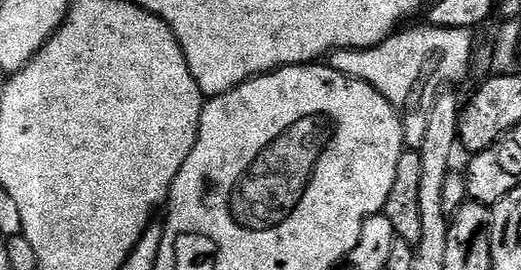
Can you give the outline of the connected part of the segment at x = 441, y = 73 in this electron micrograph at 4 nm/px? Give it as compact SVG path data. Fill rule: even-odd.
M421 24L417 30L401 29L391 34L382 44L361 50L334 50L327 55L327 65L351 78L370 84L395 110L399 110L404 123L404 144L419 148L426 132L426 120L438 92L447 82L456 82L472 62L471 29L442 28Z

